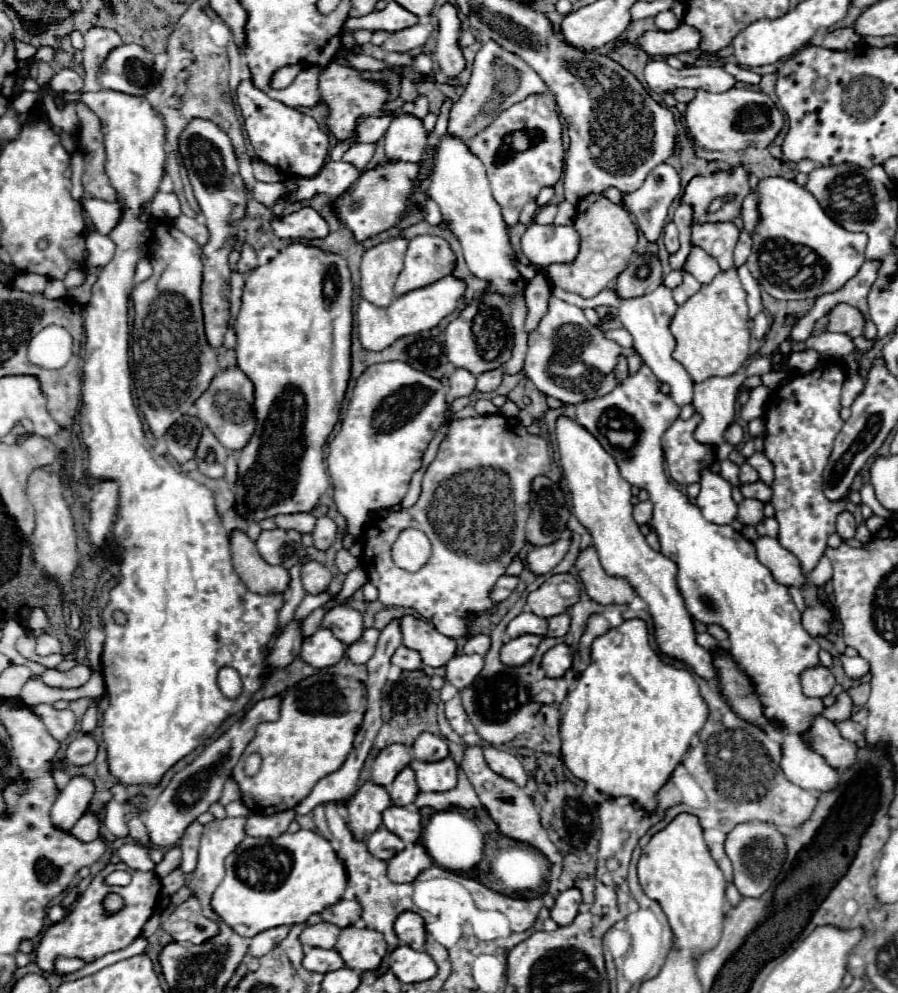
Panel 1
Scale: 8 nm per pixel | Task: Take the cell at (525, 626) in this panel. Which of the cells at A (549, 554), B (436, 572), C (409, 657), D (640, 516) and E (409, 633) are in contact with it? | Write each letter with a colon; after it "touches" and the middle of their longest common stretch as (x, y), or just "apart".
A: apart
B: apart
C: apart
D: apart
E: apart

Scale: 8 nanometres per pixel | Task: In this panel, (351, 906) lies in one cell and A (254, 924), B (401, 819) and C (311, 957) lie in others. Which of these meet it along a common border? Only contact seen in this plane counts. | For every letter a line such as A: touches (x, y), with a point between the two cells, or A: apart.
A: touches (331, 905)
B: apart
C: apart

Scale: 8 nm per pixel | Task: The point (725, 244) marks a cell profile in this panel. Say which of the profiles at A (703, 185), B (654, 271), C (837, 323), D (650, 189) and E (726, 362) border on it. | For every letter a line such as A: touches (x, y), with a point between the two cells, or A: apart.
A: touches (713, 221)
B: apart
C: apart
D: apart
E: touches (732, 254)

